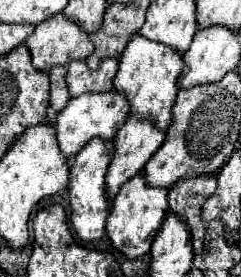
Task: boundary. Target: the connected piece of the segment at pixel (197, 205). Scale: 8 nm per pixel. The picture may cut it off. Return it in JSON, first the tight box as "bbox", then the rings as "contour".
{"bbox":[168,174,216,254],"contour":[[[210,174],[210,178],[182,178],[182,182],[176,182],[168,194],[170,212],[186,220],[196,254],[202,252],[206,232],[206,222],[202,220],[202,204],[216,190],[216,186],[216,174]]]}

